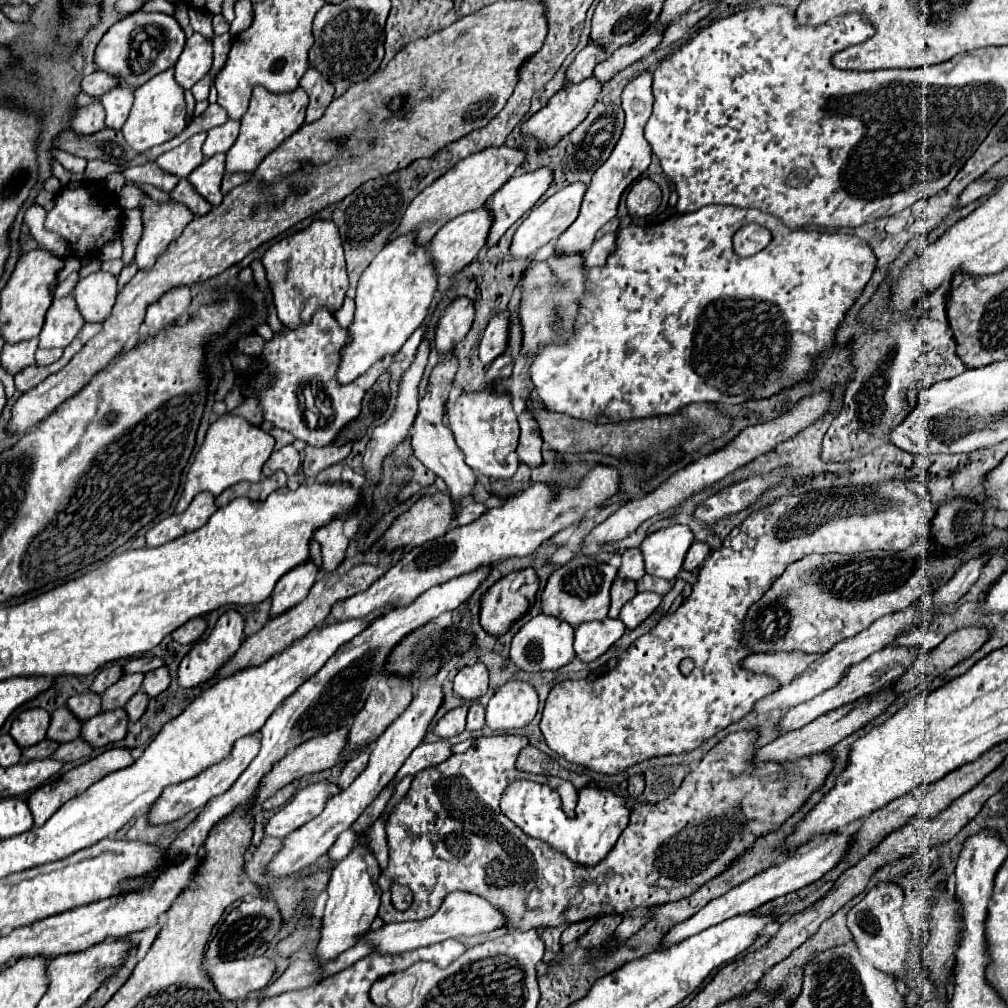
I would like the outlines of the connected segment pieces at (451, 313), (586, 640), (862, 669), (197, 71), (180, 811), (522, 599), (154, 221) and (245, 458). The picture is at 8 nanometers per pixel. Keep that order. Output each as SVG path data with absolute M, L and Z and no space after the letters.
M454 298L436 326L436 350L448 354L468 334L474 320L474 304L470 298Z
M604 618L600 622L584 622L576 628L576 656L584 662L592 662L598 656L602 656L624 632L624 622L612 618Z
M892 646L892 648L878 650L878 652L872 654L870 658L866 658L866 660L862 660L860 664L852 666L852 668L848 670L846 678L842 678L842 682L838 682L838 686L834 686L834 688L830 688L830 690L818 694L818 696L812 698L810 702L802 702L802 704L790 708L790 712L788 712L788 714L784 716L784 720L782 720L780 730L788 732L788 730L794 730L794 728L806 726L808 722L816 720L818 716L822 716L822 714L826 714L826 712L830 712L830 710L842 706L842 704L854 702L854 700L858 700L858 698L862 698L862 696L868 696L868 694L876 692L876 690L882 688L882 686L888 686L890 682L898 680L900 674L904 674L904 672L912 666L914 658L918 658L918 656L922 656L922 654L926 654L926 650L924 650L922 646L910 646L910 648L908 648L908 646Z
M192 34L186 40L184 52L176 62L176 82L190 90L198 80L202 80L212 68L212 40L202 34Z
M252 734L250 738L240 738L232 746L232 752L222 762L216 762L214 766L208 766L202 774L198 774L192 780L186 780L186 782L174 784L174 786L166 786L166 790L160 794L158 802L154 802L152 808L148 810L148 822L152 826L156 826L156 824L170 824L174 820L180 820L190 810L206 806L214 796L224 794L238 780L238 776L248 768L248 764L254 760L256 754L258 754L258 736Z
M524 568L504 576L482 598L482 628L492 636L506 634L512 624L534 604L536 592L538 576L534 568Z
M124 186L118 196L118 206L120 208L140 208L142 210L142 220L144 220L144 234L142 234L142 240L138 244L138 250L136 250L136 262L138 262L138 268L150 268L154 262L156 262L156 256L162 254L166 250L166 246L178 238L182 234L182 230L192 222L194 214L190 212L190 208L186 208L184 204L180 202L174 202L174 200L168 200L168 202L156 202L152 200L146 192L142 192L140 188L134 188L134 186Z
M226 412L224 416L220 416L210 428L208 428L208 434L206 434L206 440L202 444L202 448L198 450L196 454L196 460L192 462L190 466L190 472L188 472L188 480L186 480L186 486L184 486L184 492L182 492L182 498L176 506L176 512L184 512L192 498L198 494L198 492L212 492L214 496L222 494L228 486L234 486L242 480L248 480L248 482L258 482L262 478L262 466L264 462L270 458L272 454L272 448L274 448L274 438L264 432L262 428L246 422L242 416L238 414L230 414Z

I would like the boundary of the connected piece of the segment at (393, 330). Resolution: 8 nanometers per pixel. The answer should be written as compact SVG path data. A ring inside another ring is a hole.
M412 232L394 238L378 252L358 282L356 314L348 328L352 342L342 350L342 362L336 374L340 384L352 382L386 354L396 354L408 336L424 322L438 286L434 268L426 246L420 246Z

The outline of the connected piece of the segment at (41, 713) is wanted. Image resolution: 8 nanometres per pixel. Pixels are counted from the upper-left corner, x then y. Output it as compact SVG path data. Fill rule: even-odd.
M32 708L20 712L18 718L14 718L10 736L20 748L28 748L38 744L46 738L46 730L50 726L50 714L42 708Z

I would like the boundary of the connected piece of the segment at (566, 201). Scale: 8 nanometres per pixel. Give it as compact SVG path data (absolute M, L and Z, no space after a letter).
M574 182L562 190L558 190L554 196L550 196L546 202L542 202L540 206L534 206L530 216L520 224L518 232L514 234L514 240L512 240L512 246L510 246L510 252L518 258L528 258L532 256L538 248L546 246L550 240L558 238L578 216L578 210L580 210L580 202L582 202L582 196L586 192L588 184L584 182Z

